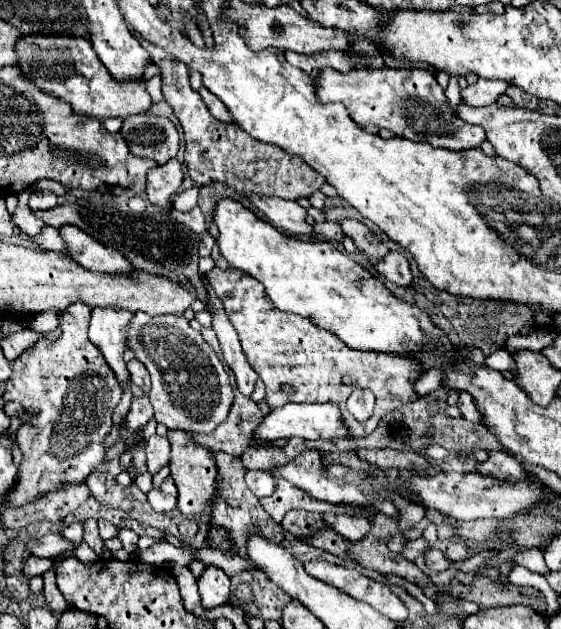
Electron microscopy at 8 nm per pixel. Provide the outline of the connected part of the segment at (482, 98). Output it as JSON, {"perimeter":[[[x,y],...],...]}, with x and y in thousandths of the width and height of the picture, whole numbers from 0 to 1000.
{"perimeter":[[[850,126],[847,135],[836,135],[829,141],[822,141],[822,157],[836,167],[836,170],[865,170],[865,167],[879,167],[886,161],[886,154],[907,138],[907,132],[900,129],[875,129],[875,126]]]}

